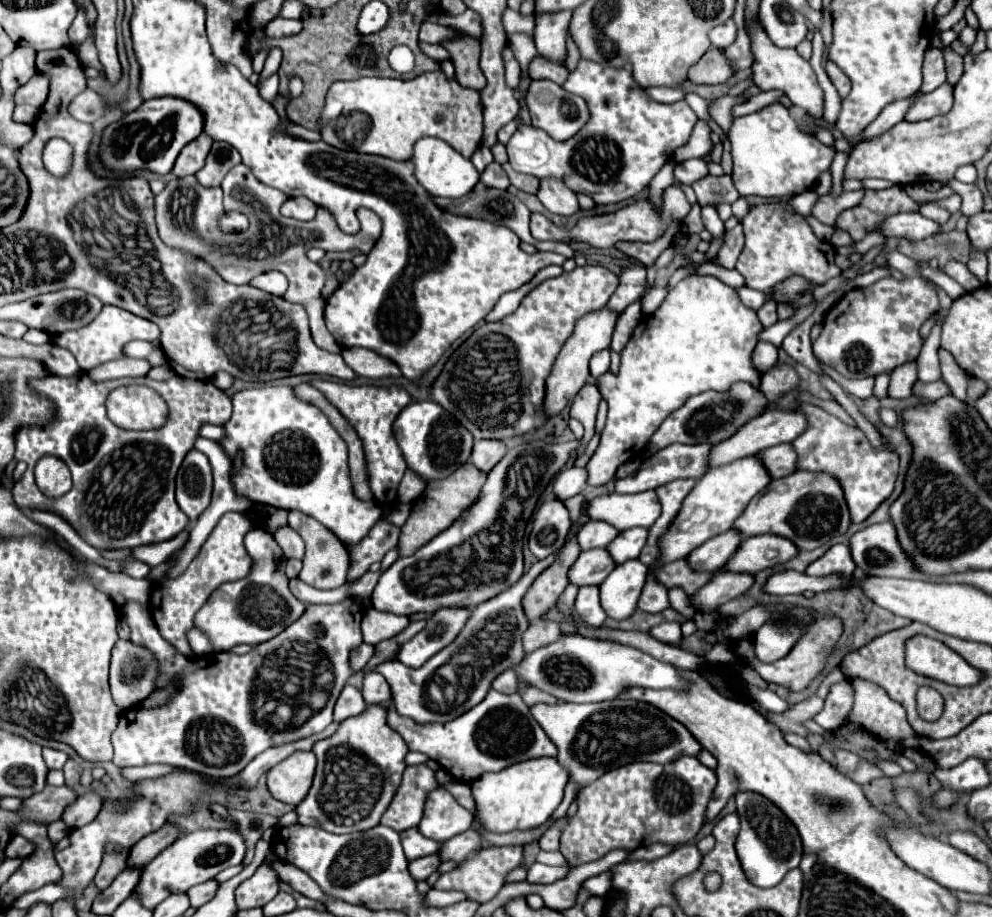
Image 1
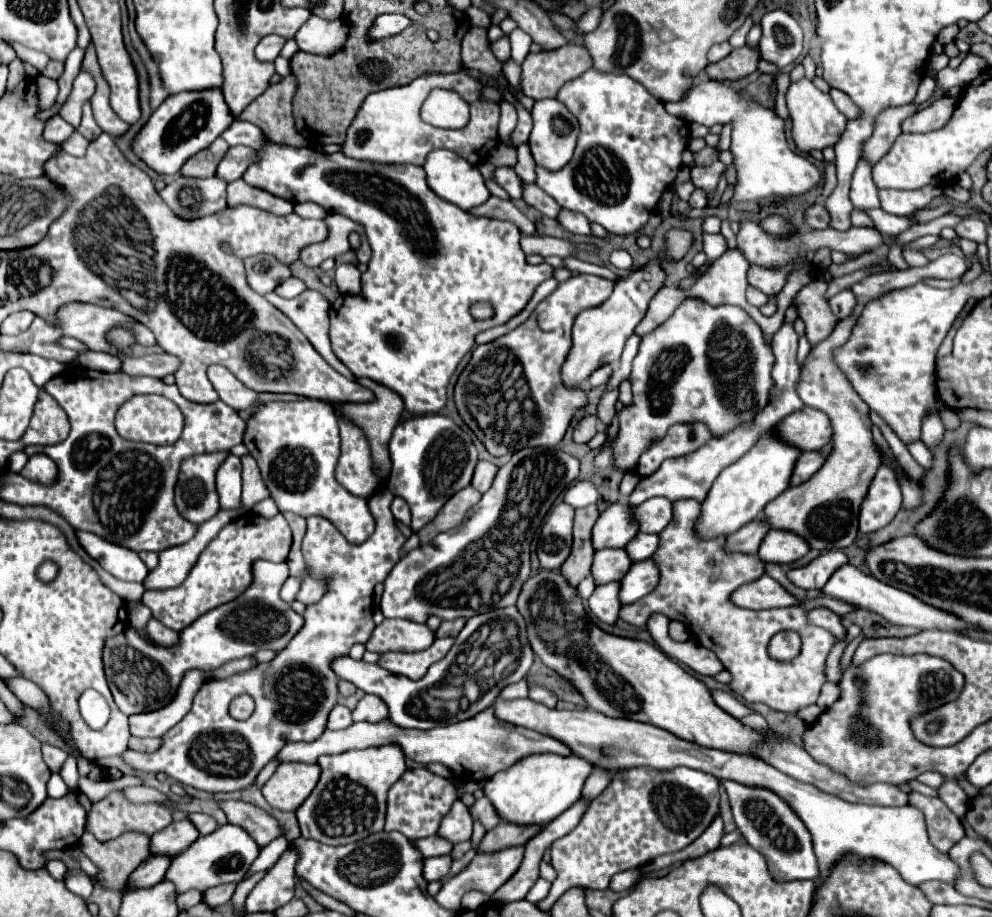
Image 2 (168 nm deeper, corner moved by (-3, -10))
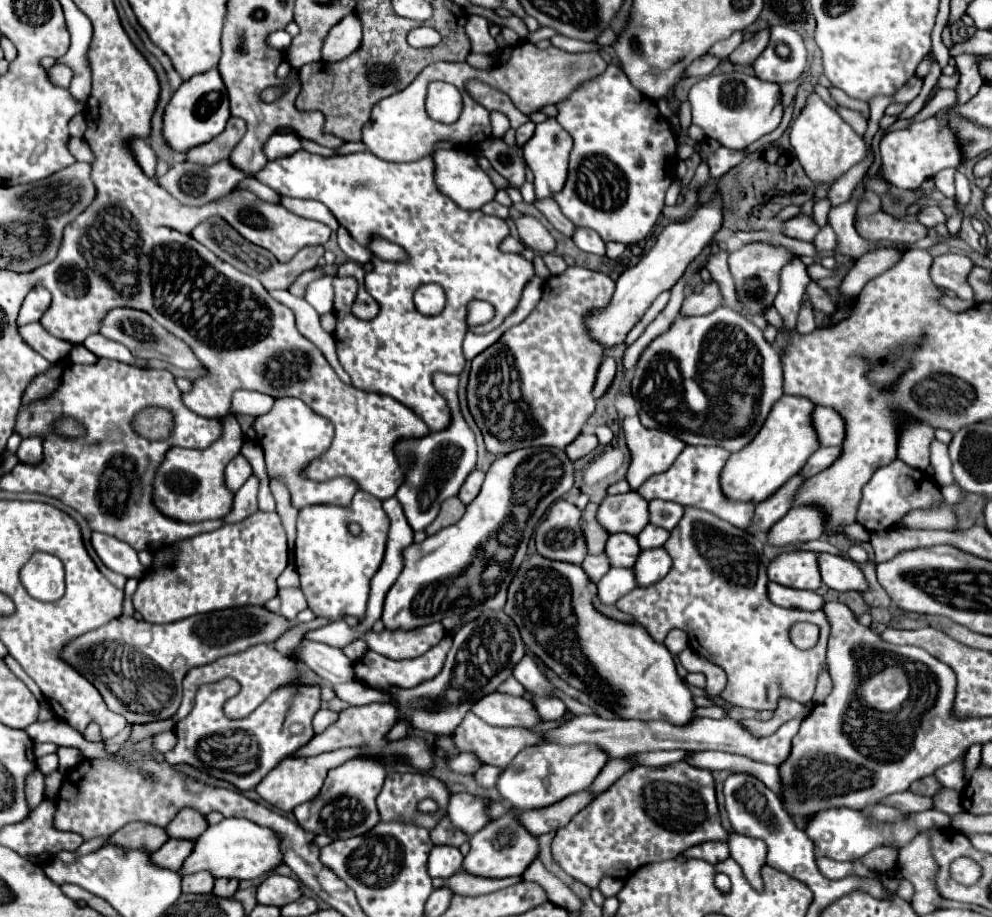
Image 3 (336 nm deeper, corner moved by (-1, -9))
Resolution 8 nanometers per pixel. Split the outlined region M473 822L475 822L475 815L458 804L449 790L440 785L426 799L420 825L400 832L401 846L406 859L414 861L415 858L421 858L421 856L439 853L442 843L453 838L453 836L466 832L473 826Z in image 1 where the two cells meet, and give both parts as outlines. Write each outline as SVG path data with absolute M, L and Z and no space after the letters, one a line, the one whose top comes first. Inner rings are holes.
M440 785L426 799L420 825L417 826L423 836L438 843L444 843L453 836L470 829L475 815L463 808L447 788Z
M417 827L400 832L401 846L408 861L439 853L442 843L423 836Z

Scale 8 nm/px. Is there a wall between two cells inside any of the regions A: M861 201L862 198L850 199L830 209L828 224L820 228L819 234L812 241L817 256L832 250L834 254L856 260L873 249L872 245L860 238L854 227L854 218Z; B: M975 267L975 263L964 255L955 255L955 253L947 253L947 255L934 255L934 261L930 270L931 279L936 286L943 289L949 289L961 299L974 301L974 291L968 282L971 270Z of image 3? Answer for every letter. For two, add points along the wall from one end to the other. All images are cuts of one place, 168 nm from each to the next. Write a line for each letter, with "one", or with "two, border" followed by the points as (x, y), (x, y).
A: two, border (827, 224), (831, 227), (835, 236), (833, 250)
B: one

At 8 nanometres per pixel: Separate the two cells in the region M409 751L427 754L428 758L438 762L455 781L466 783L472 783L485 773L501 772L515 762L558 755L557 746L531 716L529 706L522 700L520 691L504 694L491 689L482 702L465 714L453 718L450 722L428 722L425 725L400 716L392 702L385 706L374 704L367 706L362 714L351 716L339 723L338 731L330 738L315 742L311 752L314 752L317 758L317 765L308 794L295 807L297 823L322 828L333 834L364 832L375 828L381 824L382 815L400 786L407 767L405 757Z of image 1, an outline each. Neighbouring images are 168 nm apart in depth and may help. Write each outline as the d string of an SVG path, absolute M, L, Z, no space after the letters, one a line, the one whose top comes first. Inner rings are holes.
M491 689L482 702L445 723L419 724L408 717L400 716L392 702L384 707L387 710L388 725L402 736L407 749L427 754L428 758L438 762L455 781L472 783L476 778L482 777L482 774L501 772L515 762L558 755L557 746L531 716L529 706L522 700L520 691L504 694Z
M383 705L367 706L358 716L339 723L338 731L330 738L315 742L311 752L317 758L312 786L305 798L297 804L297 823L314 826L333 834L364 832L381 824L382 815L396 795L403 772L407 767L405 757L409 749L402 736L387 723L387 710Z

